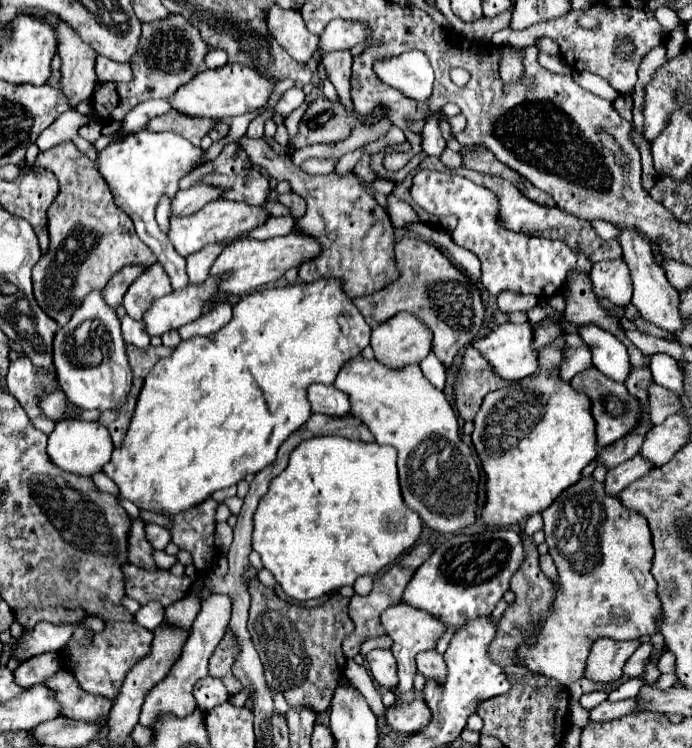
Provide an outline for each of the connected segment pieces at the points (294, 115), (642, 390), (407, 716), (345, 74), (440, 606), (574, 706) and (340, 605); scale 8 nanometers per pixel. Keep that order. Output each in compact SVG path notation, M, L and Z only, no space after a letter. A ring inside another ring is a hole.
M308 100L284 118L284 126L286 126L286 130L288 130L288 136L290 136L290 138L292 138L292 136L296 136L296 128L298 128L298 124L300 124L300 120L302 120L302 116L304 116L306 108L308 108Z
M632 368L632 374L628 376L628 380L624 382L628 392L632 396L636 396L636 400L640 400L640 404L644 404L644 408L648 408L648 384L652 384L652 376L648 370L642 368Z
M414 700L410 704L396 702L390 710L386 710L386 724L390 724L398 732L418 732L428 724L430 710L422 700Z
M340 50L340 52L324 54L322 64L326 68L328 80L336 86L338 96L350 108L350 104L352 104L352 100L350 100L350 76L352 76L352 56L350 56L350 52Z
M488 530L472 536L456 534L442 542L416 570L414 578L404 590L402 600L438 616L448 624L446 634L436 644L438 652L446 652L452 634L464 624L464 620L488 616L494 610L502 594L510 588L510 578L524 560L526 548L522 536L514 530Z
M578 701L570 702L570 720L572 724L577 725L581 729L588 724L589 712L584 712L584 708Z
M258 578L250 580L248 590L252 596L248 630L264 664L266 682L276 692L282 692L290 706L306 706L318 714L324 712L346 668L342 642L354 630L348 618L350 600L336 592L316 608L302 608L280 600L274 590L262 586Z

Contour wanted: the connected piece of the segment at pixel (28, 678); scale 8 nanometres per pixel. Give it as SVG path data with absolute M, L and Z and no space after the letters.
M40 654L30 660L26 660L14 674L16 674L16 684L20 686L34 686L46 682L50 676L54 676L58 670L64 668L64 660L54 654Z

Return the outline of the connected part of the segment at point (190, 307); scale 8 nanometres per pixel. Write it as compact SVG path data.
M208 276L204 284L188 284L186 288L172 290L168 296L156 300L144 314L146 332L150 336L162 336L172 328L180 328L194 322L204 306L220 292L220 276Z

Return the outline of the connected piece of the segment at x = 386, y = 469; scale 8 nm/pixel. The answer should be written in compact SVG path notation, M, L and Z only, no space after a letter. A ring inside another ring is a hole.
M324 436L324 438L312 438L302 444L298 444L292 454L286 470L282 470L272 482L268 492L260 498L260 504L254 512L254 532L252 532L252 550L256 550L262 558L262 564L270 574L276 578L276 582L282 586L282 590L296 600L312 600L320 598L324 594L336 592L342 586L352 586L358 576L364 574L378 574L384 566L392 564L398 556L402 556L404 550L408 550L420 536L422 532L422 520L418 518L416 512L408 510L400 486L398 486L398 472L396 472L396 450L392 446L380 446L380 444L366 444L366 442L356 442L350 438L340 438L340 436Z

